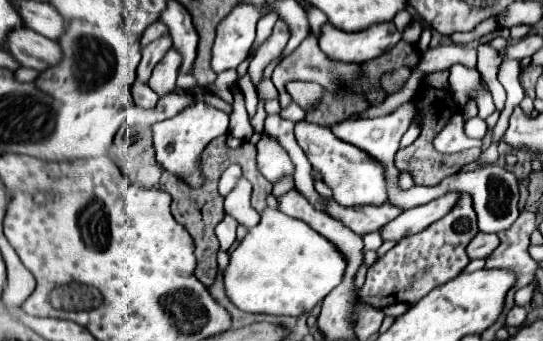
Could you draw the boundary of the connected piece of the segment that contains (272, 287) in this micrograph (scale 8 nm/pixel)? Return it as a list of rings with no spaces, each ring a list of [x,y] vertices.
[[[265,208],[259,224],[249,228],[243,242],[233,250],[223,270],[223,282],[227,298],[243,312],[299,316],[311,312],[343,280],[343,272],[345,260],[329,240],[305,222]]]

